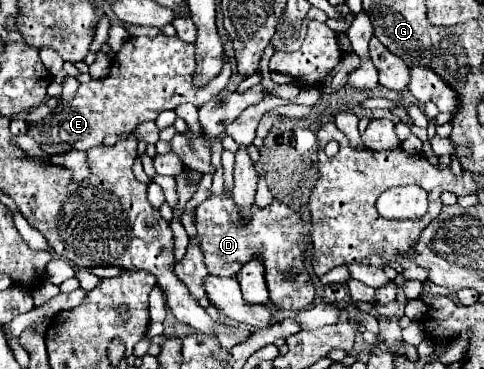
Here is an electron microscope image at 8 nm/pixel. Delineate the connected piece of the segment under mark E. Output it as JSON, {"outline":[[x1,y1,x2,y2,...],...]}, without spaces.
{"outline":[[158,34,156,38,146,38,146,36,128,38,124,42,124,46,118,50,106,80,90,80,88,84,80,84,72,102,58,102,58,106,54,106,54,108,42,104,42,106,30,110,26,116,26,122,30,126,28,134,46,150,48,156,68,152,74,148,90,150,94,146,100,146,104,136,108,136,108,134,130,134,140,122,156,120,162,110,174,110,176,106,180,106,184,102,190,102,198,108,204,106,206,102,210,102,210,98,216,98,226,88,226,84,230,80,230,58,228,58,228,54,224,54,222,72,202,88,196,88,192,82,194,70,196,70,196,46,194,44,186,44,186,42,178,40,176,36,170,38,164,34]]}

